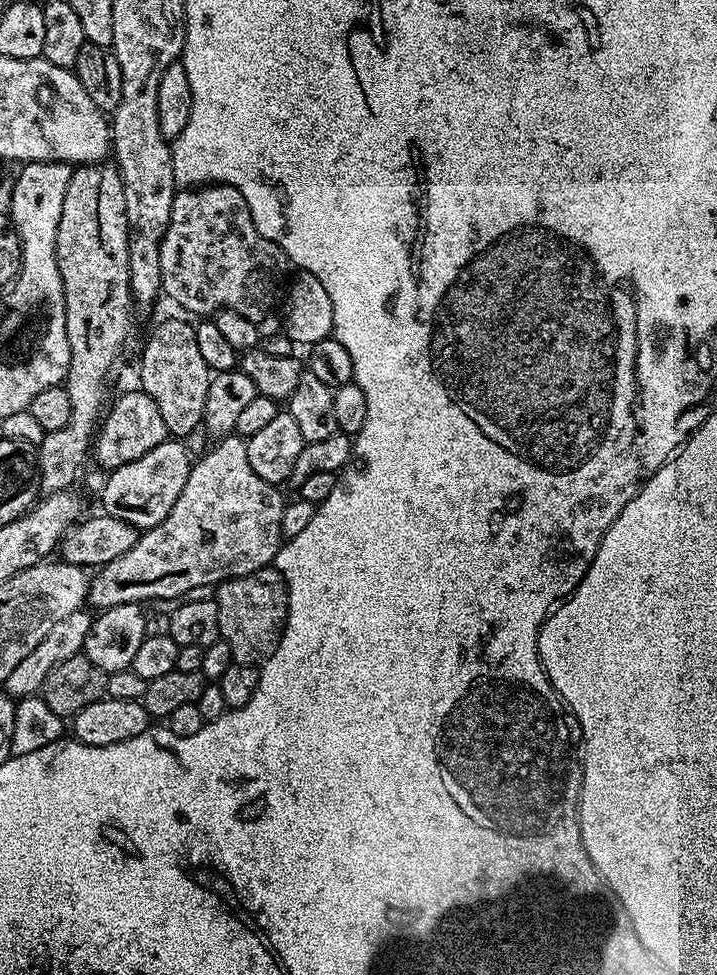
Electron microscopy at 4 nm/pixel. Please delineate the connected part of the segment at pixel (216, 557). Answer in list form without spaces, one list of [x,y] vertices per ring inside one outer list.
[[[229,434],[219,437],[213,444],[216,445],[197,464],[195,461],[189,467],[186,486],[182,486],[178,502],[170,506],[170,514],[166,514],[158,526],[141,531],[138,542],[134,542],[134,546],[130,546],[122,558],[114,558],[114,562],[104,565],[89,579],[86,600],[89,605],[93,604],[93,609],[103,610],[123,604],[143,605],[144,600],[179,601],[198,586],[215,586],[221,580],[236,580],[267,569],[275,561],[285,539],[282,510],[286,496],[280,493],[277,485],[254,474],[245,437]]]

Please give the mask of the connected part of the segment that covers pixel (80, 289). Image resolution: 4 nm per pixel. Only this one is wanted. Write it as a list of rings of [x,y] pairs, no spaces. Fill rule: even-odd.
[[[101,162],[101,163],[90,163],[79,165],[73,171],[72,177],[70,178],[70,186],[66,186],[66,202],[62,202],[62,218],[58,218],[58,230],[56,231],[56,257],[58,258],[58,270],[62,274],[62,290],[64,291],[64,297],[66,298],[66,338],[70,342],[70,366],[68,367],[68,375],[66,377],[66,387],[68,393],[70,394],[70,422],[66,422],[66,426],[62,426],[62,430],[54,430],[53,432],[47,433],[43,437],[44,441],[39,441],[38,444],[38,462],[40,463],[40,490],[41,493],[47,494],[49,492],[66,492],[73,487],[72,483],[80,476],[80,471],[84,468],[84,463],[88,460],[88,447],[93,447],[94,444],[94,431],[98,426],[98,419],[101,417],[102,408],[100,412],[100,406],[104,402],[104,391],[108,388],[108,375],[112,372],[112,367],[116,364],[116,359],[124,352],[124,343],[128,340],[128,335],[132,332],[132,308],[134,309],[134,301],[132,299],[132,291],[130,290],[130,266],[128,265],[128,223],[126,222],[126,194],[124,193],[124,187],[122,186],[122,178],[120,177],[119,171],[111,163]]]

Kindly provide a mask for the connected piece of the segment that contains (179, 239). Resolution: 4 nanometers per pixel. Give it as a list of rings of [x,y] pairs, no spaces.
[[[209,184],[177,191],[170,210],[170,226],[166,226],[166,234],[162,238],[160,257],[163,295],[168,295],[178,307],[193,312],[196,318],[211,317],[225,308],[242,314],[242,318],[263,322],[271,314],[272,307],[275,304],[277,307],[290,269],[288,256],[270,242],[270,238],[262,238],[262,234],[258,234],[258,226],[254,226],[254,218],[250,218],[250,206],[246,206],[246,198],[242,198],[239,190],[229,184]]]

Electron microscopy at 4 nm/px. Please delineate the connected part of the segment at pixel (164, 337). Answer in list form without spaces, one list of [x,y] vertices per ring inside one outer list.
[[[164,320],[148,336],[140,356],[139,387],[154,398],[154,406],[162,413],[169,437],[185,438],[201,427],[206,410],[206,390],[210,369],[198,351],[196,329],[184,320]]]

